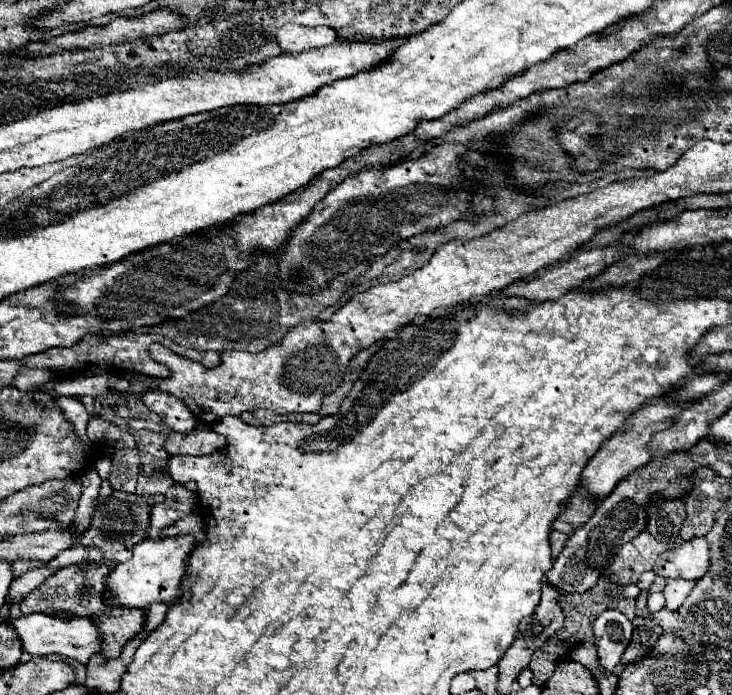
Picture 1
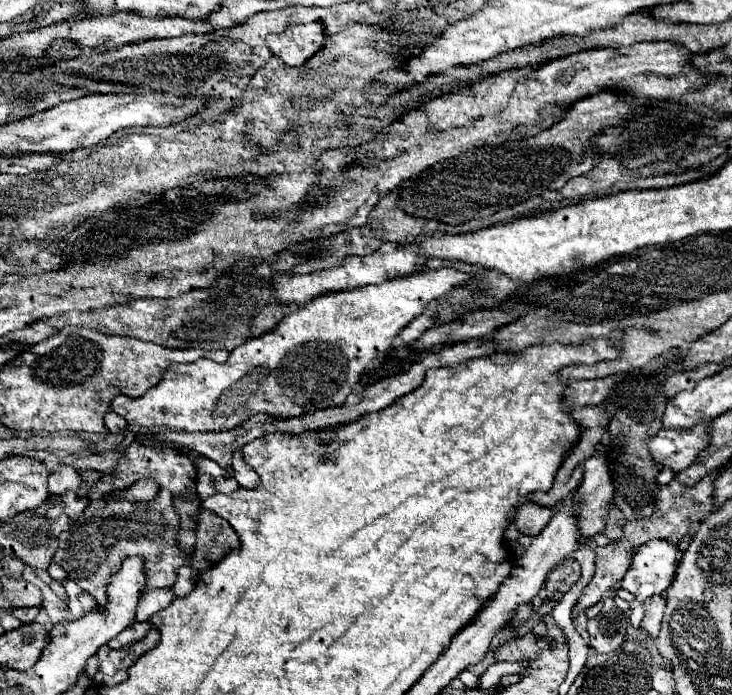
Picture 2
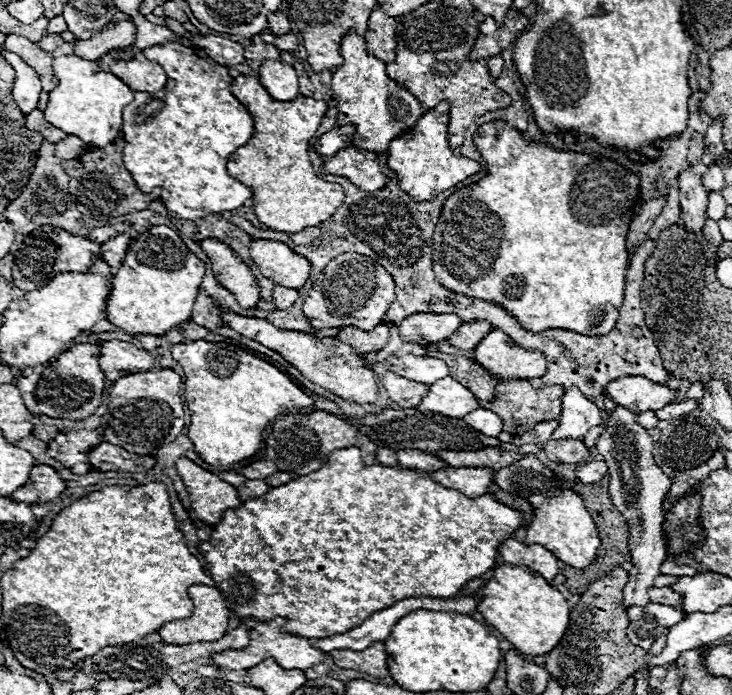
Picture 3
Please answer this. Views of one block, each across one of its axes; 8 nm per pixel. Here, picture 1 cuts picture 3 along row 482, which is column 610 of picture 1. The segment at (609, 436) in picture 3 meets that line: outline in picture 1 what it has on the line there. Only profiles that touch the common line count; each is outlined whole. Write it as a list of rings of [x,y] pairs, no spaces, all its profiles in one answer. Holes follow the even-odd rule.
[[[620,610],[602,612],[594,620],[594,636],[600,664],[612,672],[620,664],[622,654],[630,644],[632,622]]]

